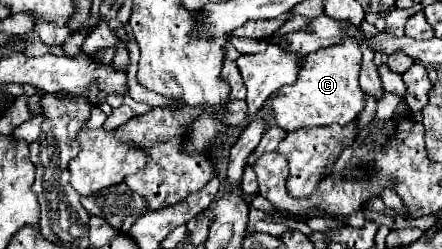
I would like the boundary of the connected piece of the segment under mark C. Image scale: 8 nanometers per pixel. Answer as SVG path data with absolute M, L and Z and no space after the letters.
M348 38L348 42L342 42L340 46L322 48L308 54L308 62L304 62L304 66L300 68L296 84L282 86L272 100L278 126L286 132L294 132L308 126L346 126L354 122L366 106L364 92L358 84L360 66L362 50L358 42L352 42L352 38Z

